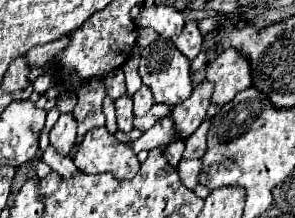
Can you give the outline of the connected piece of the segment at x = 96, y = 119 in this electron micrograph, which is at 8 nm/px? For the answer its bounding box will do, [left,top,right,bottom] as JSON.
[72,79,106,135]

